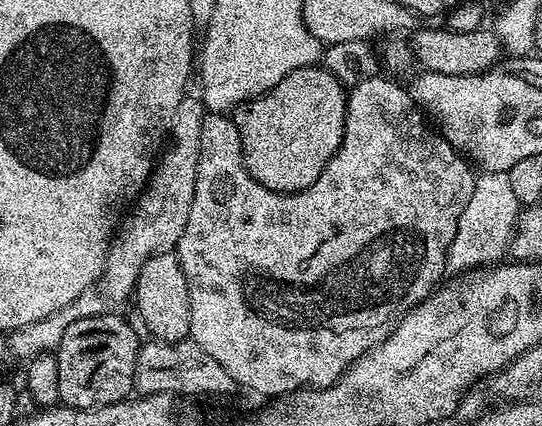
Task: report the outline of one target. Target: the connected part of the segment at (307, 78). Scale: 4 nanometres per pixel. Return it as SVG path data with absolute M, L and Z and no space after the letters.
M309 65L280 79L280 83L262 97L253 97L251 101L237 105L232 111L232 120L240 135L242 158L252 179L277 193L298 193L316 183L326 164L338 154L344 139L347 96L347 86L338 81L336 75L325 67Z

